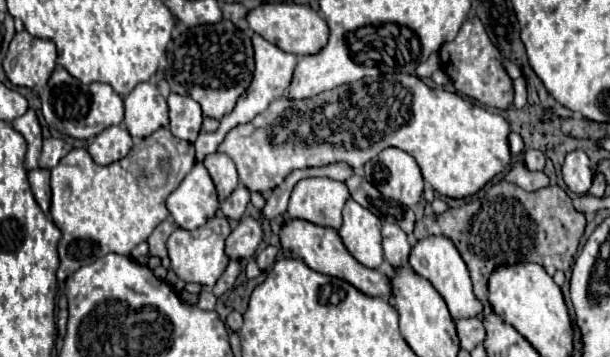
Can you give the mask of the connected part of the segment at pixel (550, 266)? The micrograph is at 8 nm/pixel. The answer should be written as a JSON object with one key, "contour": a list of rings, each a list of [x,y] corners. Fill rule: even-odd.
{"contour":[[[501,180],[489,188],[483,198],[475,198],[463,208],[451,208],[443,214],[425,216],[415,224],[415,238],[423,240],[429,234],[445,234],[461,258],[465,260],[473,282],[487,282],[493,268],[513,262],[537,262],[551,276],[557,270],[567,272],[573,264],[573,256],[579,248],[579,240],[585,230],[585,216],[571,204],[567,192],[559,186],[547,186],[545,190],[525,192],[517,184]],[[569,230],[569,250],[567,250]]]}

